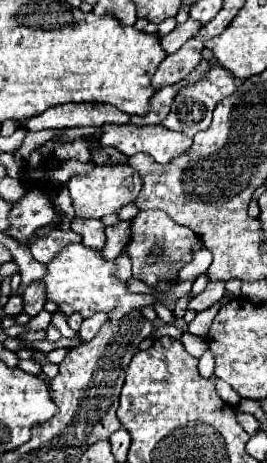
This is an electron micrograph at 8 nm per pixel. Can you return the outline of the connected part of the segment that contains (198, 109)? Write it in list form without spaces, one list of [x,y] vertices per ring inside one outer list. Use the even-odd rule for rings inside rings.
[[[212,66],[200,80],[196,80],[192,84],[186,84],[184,88],[180,88],[180,92],[174,96],[170,114],[166,116],[166,120],[162,122],[162,126],[168,128],[168,130],[178,130],[178,132],[184,132],[188,136],[194,136],[196,132],[206,130],[210,126],[214,106],[222,98],[230,96],[234,90],[236,90],[236,84],[234,84],[234,78],[230,76],[230,72],[226,72],[226,68],[222,68],[222,66]]]

